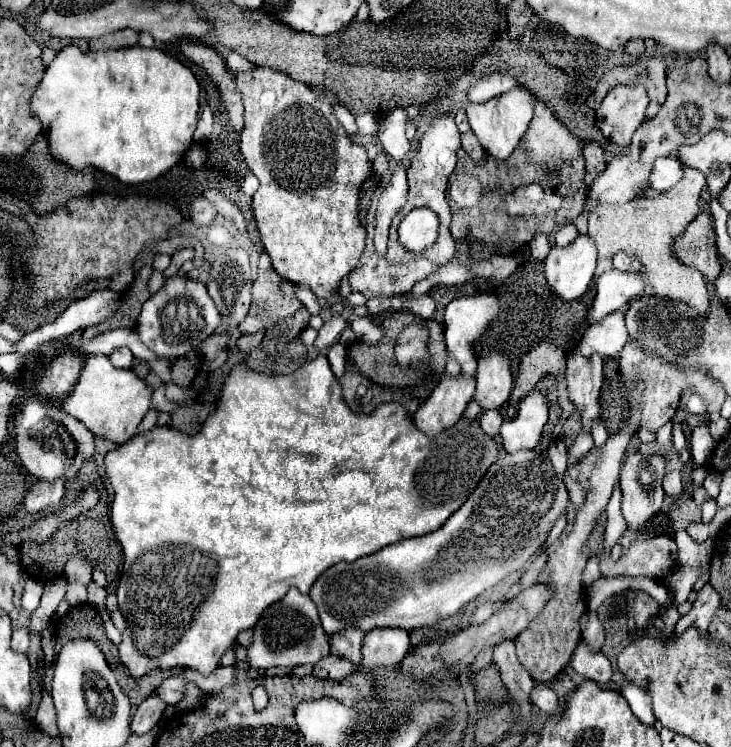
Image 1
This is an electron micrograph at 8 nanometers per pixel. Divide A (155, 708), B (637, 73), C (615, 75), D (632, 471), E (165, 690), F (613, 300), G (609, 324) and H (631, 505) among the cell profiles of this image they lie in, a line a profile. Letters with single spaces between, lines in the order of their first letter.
A
B C
D H
E
F
G

